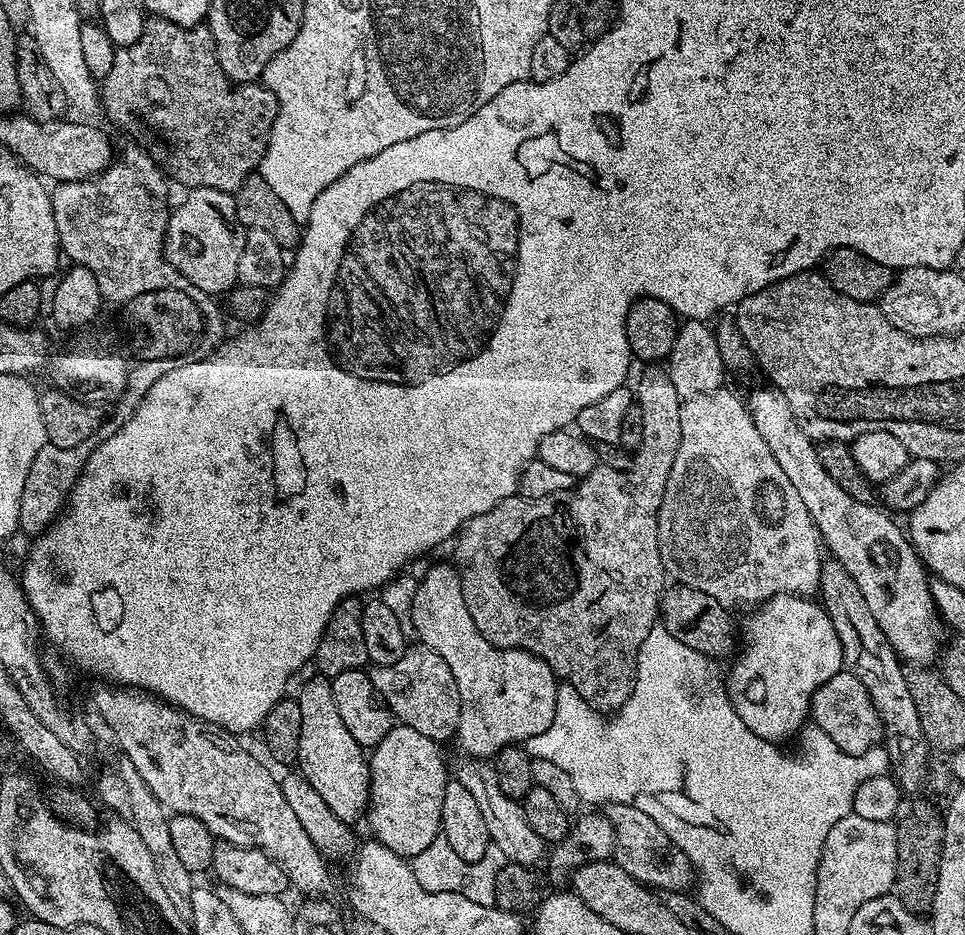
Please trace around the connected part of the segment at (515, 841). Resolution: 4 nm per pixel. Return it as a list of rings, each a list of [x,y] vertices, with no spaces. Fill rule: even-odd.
[[[468,758],[465,761],[457,772],[455,769],[454,776],[462,786],[466,786],[466,790],[470,790],[470,794],[474,794],[474,800],[482,810],[482,818],[486,818],[490,843],[498,846],[498,850],[502,850],[507,863],[536,866],[540,859],[541,863],[546,856],[546,845],[542,838],[538,838],[538,834],[534,834],[534,830],[530,830],[530,822],[526,822],[521,801],[502,794],[498,786],[496,769],[491,763],[480,758]]]

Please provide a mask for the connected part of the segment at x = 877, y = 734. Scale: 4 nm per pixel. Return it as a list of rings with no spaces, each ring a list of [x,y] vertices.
[[[847,670],[834,674],[834,678],[830,678],[812,695],[810,716],[815,727],[822,729],[834,746],[851,756],[861,756],[884,740],[884,724],[866,686],[862,686],[862,682],[858,682],[858,678]]]

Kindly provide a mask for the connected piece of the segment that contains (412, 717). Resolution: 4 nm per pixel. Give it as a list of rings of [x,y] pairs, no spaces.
[[[416,642],[405,650],[398,662],[377,664],[370,675],[378,694],[399,723],[437,742],[455,737],[460,721],[458,682],[454,682],[454,674],[450,674],[450,666],[446,666],[442,654],[434,654],[425,644]]]

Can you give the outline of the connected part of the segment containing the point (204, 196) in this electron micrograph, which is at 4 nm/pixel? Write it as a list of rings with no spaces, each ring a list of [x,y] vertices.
[[[193,188],[187,195],[180,208],[167,213],[164,256],[189,284],[198,286],[207,296],[219,297],[237,283],[238,257],[242,255],[245,229],[238,222],[236,201],[229,193]]]

